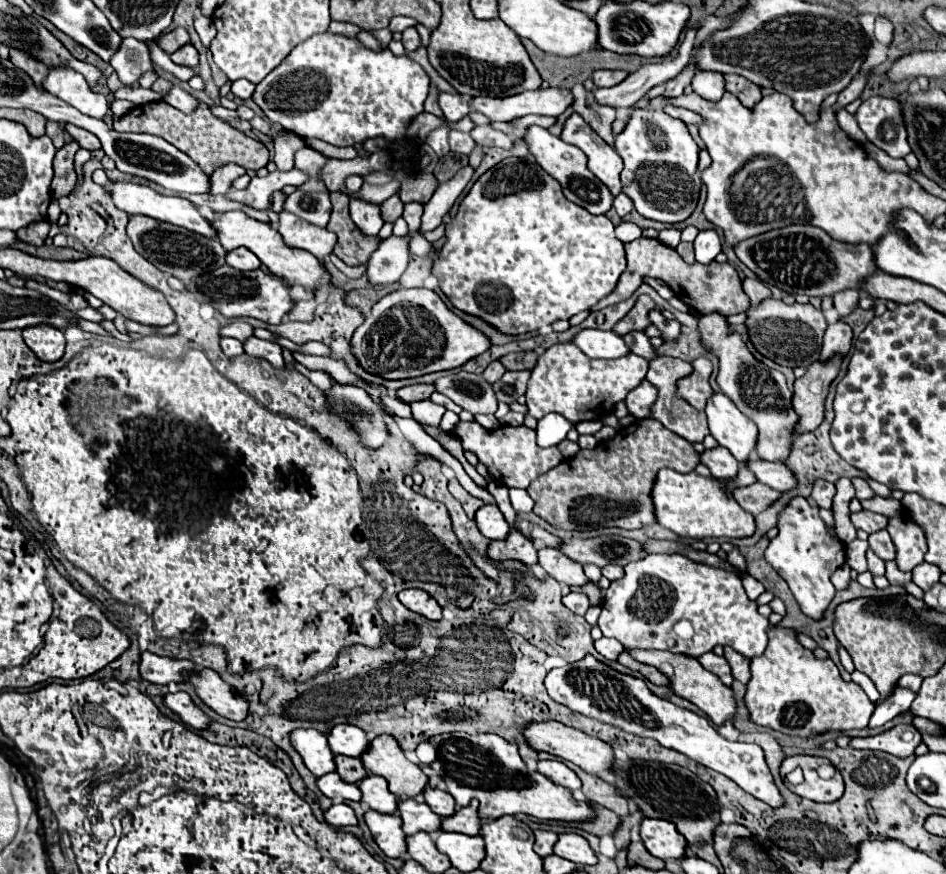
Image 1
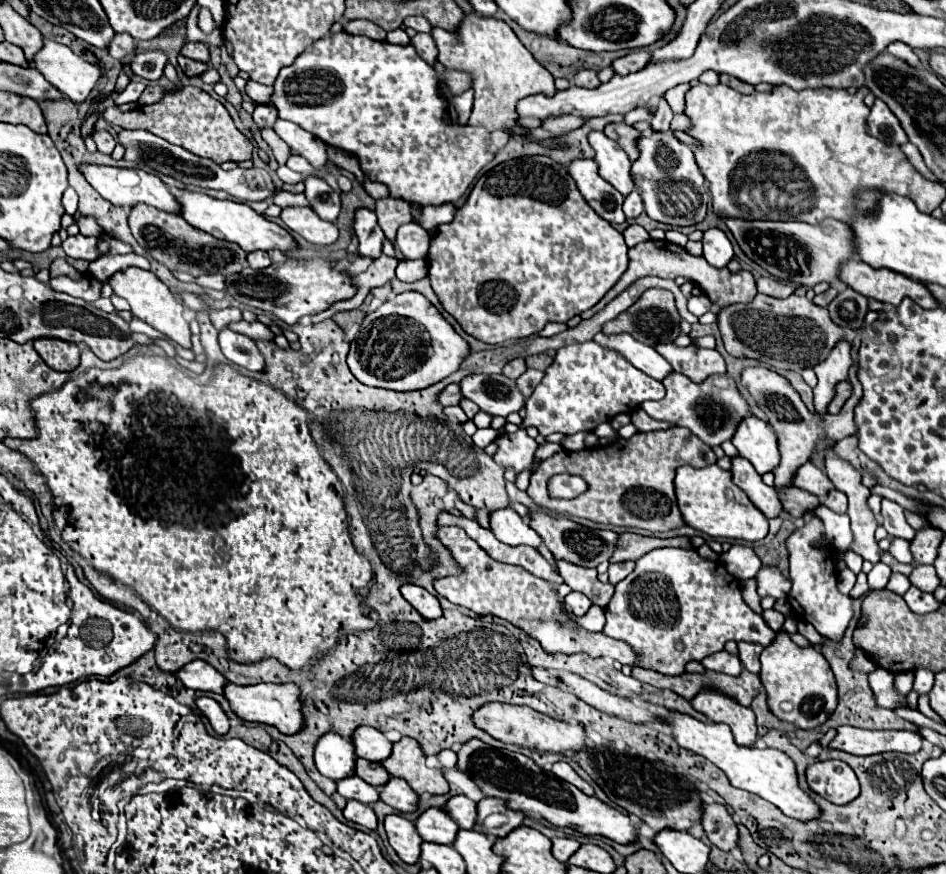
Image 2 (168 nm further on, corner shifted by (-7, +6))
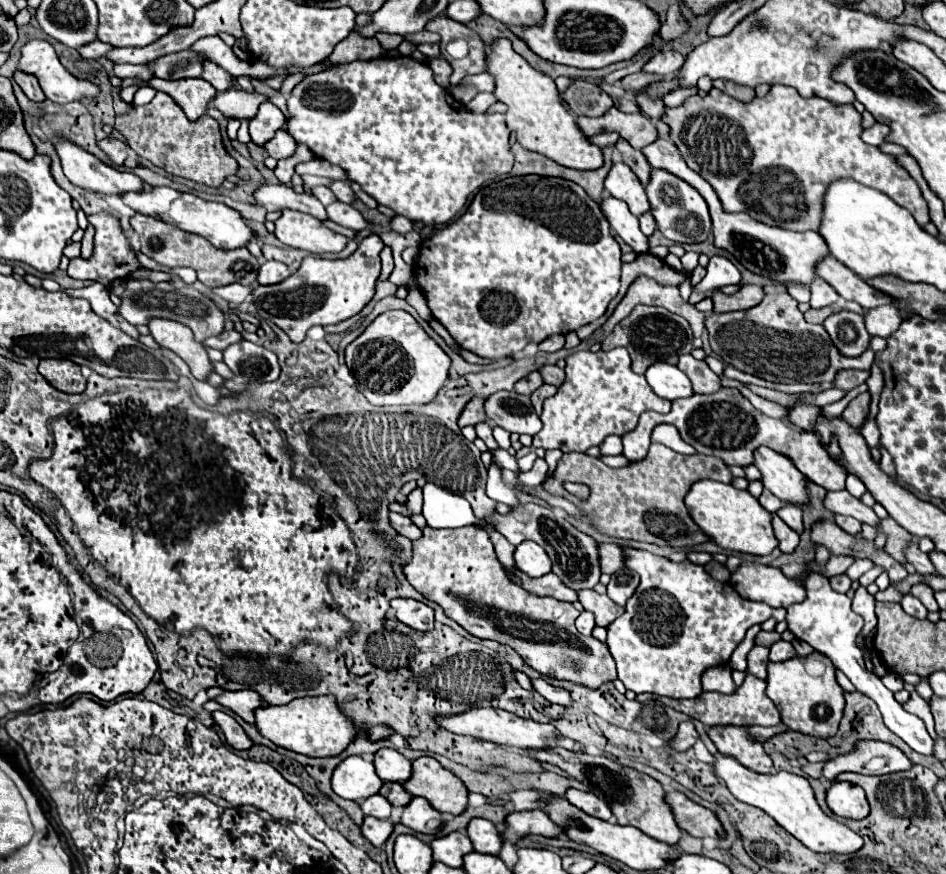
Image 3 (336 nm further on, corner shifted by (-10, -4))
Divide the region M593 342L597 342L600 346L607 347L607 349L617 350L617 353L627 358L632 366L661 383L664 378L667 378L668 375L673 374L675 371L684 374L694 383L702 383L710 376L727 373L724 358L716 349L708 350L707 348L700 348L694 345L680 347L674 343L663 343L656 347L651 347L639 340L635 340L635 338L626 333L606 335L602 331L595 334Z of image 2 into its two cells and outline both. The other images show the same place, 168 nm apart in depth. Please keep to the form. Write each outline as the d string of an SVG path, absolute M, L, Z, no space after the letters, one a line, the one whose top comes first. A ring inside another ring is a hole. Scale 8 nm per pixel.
M601 331L595 334L593 342L607 349L617 350L632 366L658 382L662 383L664 378L675 372L670 362L667 362L655 347L643 344L629 334L606 335Z
M663 343L655 347L674 371L684 374L694 383L702 383L717 374L727 373L727 366L721 354L716 350L708 350L690 345L680 347L674 343Z

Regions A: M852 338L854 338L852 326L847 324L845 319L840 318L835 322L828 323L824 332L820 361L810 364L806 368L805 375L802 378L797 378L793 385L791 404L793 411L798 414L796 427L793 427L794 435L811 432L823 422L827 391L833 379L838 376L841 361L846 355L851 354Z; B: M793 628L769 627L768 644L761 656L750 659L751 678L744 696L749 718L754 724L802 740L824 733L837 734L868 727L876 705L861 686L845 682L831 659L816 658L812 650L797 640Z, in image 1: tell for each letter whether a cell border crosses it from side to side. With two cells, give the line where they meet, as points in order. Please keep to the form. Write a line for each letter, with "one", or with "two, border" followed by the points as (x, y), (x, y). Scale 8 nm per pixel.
A: two, border (843, 357), (840, 354), (834, 354), (826, 361), (820, 361)
B: one

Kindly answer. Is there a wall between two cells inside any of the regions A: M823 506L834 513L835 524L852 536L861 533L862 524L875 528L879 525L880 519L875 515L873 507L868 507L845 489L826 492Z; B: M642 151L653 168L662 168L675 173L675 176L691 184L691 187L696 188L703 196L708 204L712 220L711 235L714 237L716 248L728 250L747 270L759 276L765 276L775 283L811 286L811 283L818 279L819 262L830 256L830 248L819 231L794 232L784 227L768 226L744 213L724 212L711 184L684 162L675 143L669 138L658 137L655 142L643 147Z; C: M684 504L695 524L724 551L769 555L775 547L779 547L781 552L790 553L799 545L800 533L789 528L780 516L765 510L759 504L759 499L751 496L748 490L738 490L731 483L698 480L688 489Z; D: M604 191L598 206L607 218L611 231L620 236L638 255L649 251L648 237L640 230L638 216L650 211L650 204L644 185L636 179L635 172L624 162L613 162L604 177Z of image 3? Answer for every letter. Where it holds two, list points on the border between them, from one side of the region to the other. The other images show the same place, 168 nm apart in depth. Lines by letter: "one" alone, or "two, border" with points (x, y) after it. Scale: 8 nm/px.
A: two, border (834, 514), (850, 515), (862, 523)
B: one
C: two, border (773, 514), (770, 523), (778, 546)
D: two, border (605, 194), (607, 193), (620, 199), (637, 217)

